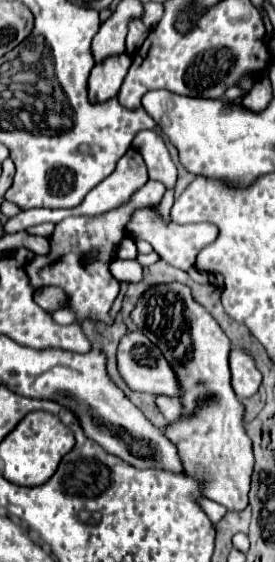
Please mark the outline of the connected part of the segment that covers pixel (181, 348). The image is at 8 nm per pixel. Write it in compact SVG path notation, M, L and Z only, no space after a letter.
M176 281L150 287L132 311L132 321L162 351L180 383L182 417L168 423L164 435L176 445L184 469L204 483L204 497L222 503L228 511L246 509L254 453L244 429L244 405L230 385L230 339L214 317L192 299L190 289Z

